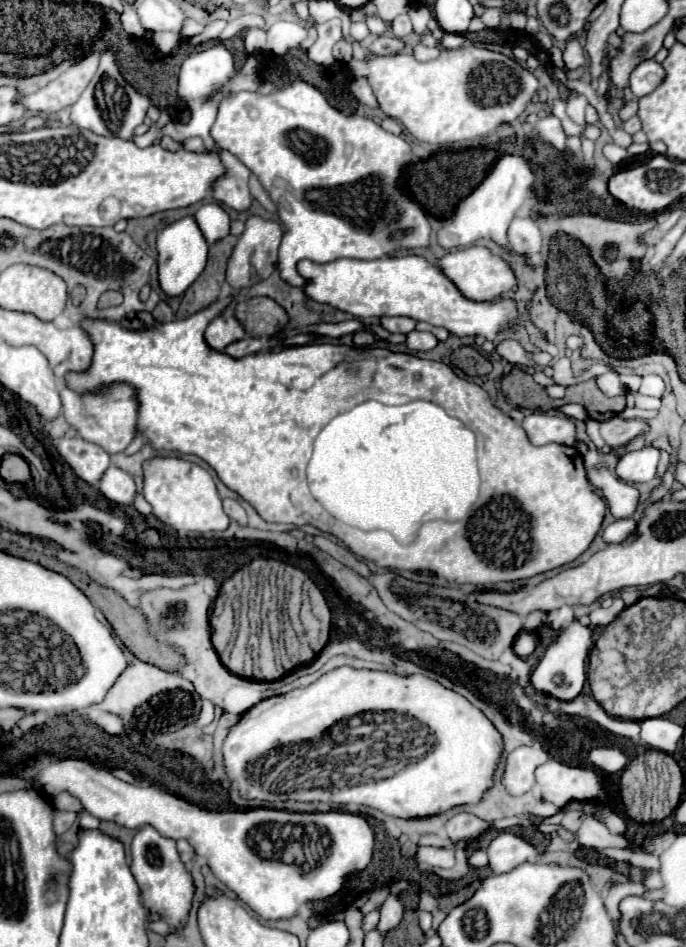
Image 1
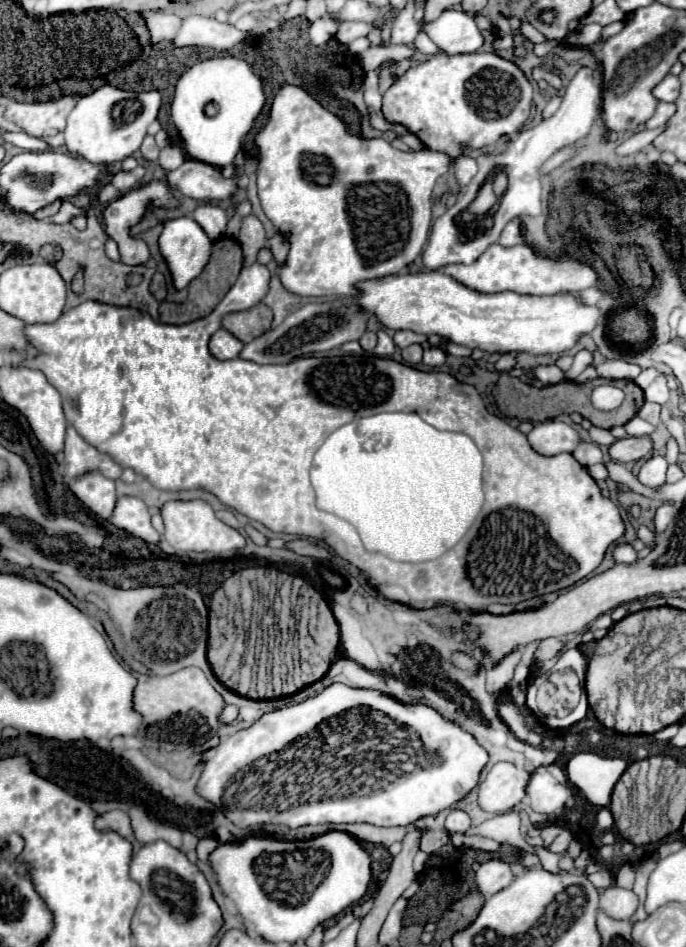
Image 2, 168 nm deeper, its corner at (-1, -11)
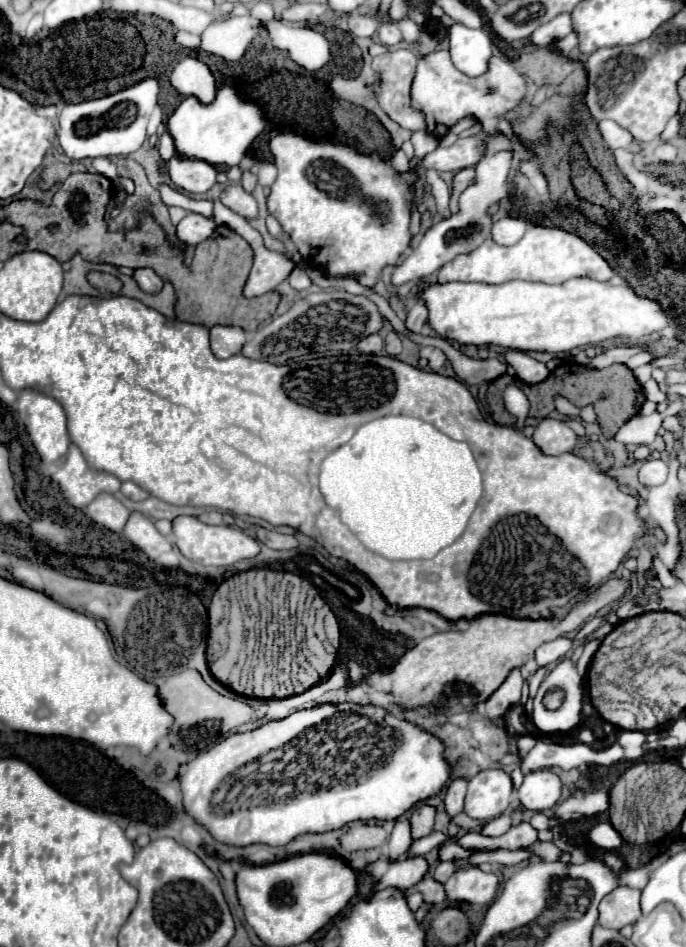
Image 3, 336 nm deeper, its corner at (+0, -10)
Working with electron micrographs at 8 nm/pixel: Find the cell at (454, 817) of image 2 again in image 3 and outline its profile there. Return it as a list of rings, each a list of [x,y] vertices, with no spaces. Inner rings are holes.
[[[452,780],[444,798],[444,806],[450,818],[464,810],[464,794],[466,794],[466,780]]]

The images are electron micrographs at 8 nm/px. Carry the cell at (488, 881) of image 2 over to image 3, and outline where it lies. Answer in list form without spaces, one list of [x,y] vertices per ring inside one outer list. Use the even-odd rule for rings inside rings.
[[[470,868],[454,872],[444,886],[448,900],[466,900],[482,906],[494,900],[500,882],[494,872],[482,872],[480,868]]]

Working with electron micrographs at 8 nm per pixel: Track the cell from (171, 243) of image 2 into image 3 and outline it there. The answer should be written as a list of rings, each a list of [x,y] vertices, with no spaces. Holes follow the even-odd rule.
[[[188,214],[186,218],[182,218],[176,226],[176,236],[180,242],[184,242],[184,246],[196,246],[198,242],[204,242],[212,236],[216,228],[214,220],[208,220],[200,214]]]

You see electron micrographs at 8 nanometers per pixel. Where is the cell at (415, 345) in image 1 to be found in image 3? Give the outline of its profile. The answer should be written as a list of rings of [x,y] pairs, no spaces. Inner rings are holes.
[[[424,346],[424,348],[420,348],[420,356],[428,360],[428,366],[430,366],[432,370],[442,368],[442,366],[444,366],[444,362],[446,362],[444,352],[442,352],[442,350],[438,350],[438,348],[434,348],[434,346]]]

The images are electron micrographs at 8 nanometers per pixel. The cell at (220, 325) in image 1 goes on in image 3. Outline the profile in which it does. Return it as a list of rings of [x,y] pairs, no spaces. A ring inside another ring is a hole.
[[[214,326],[210,328],[210,346],[216,358],[230,358],[240,354],[248,336],[242,328],[236,326]]]

